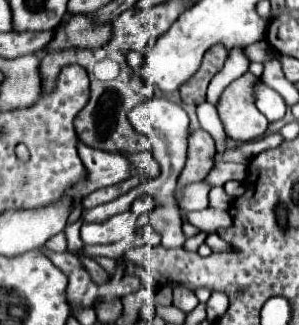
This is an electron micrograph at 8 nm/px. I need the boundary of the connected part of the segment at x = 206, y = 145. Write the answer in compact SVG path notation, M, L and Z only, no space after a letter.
M203 129L195 131L189 137L189 153L187 153L187 165L179 175L175 197L179 197L179 189L187 183L201 181L207 177L207 171L213 167L213 155L215 155L215 143L209 133Z

